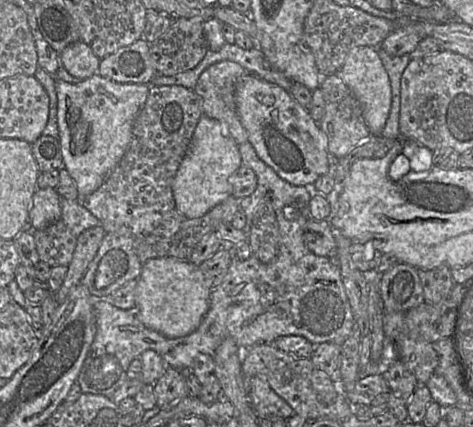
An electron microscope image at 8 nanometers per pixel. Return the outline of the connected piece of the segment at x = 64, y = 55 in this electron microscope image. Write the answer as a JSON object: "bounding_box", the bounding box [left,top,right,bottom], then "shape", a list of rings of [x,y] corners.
{"bounding_box":[60,40,101,81],"shape":[[[81,40],[60,53],[60,63],[68,73],[81,81],[98,73],[101,59]]]}

